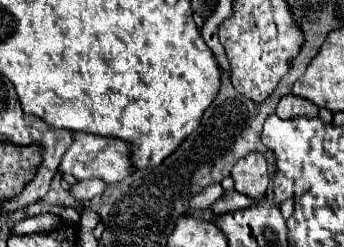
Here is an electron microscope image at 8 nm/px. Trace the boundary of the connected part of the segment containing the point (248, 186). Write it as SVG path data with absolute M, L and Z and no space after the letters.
M249 153L245 159L235 163L231 177L239 193L251 199L261 199L267 193L269 185L269 171L265 157L261 153Z

